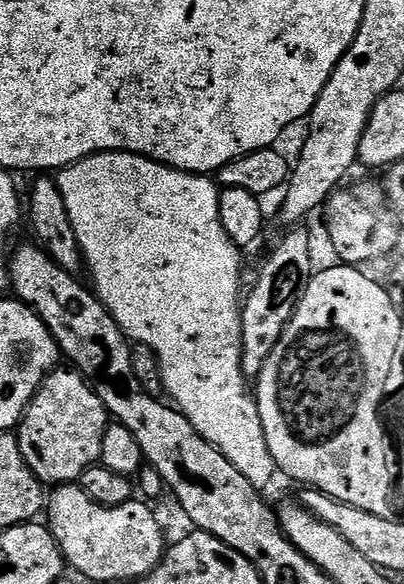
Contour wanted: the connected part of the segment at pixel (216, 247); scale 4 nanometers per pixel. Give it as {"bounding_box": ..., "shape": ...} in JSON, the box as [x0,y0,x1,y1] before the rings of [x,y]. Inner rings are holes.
{"bounding_box":[55,151,278,488],"shape":[[[97,151],[96,154],[88,155],[85,159],[79,159],[77,163],[71,163],[70,166],[63,168],[55,176],[55,180],[62,193],[62,201],[66,201],[66,213],[78,237],[80,251],[84,254],[83,266],[88,267],[89,273],[92,274],[91,286],[94,288],[96,298],[112,314],[116,324],[124,330],[125,335],[133,344],[145,343],[150,349],[154,349],[160,366],[160,382],[163,390],[166,395],[168,391],[167,398],[186,416],[190,425],[194,425],[194,429],[198,429],[198,433],[206,437],[210,445],[217,447],[226,457],[226,461],[230,461],[230,465],[234,465],[234,469],[238,469],[238,473],[246,477],[246,481],[250,481],[255,487],[267,488],[267,483],[278,475],[278,468],[274,457],[270,457],[270,449],[266,445],[262,417],[258,413],[258,405],[250,390],[249,380],[245,379],[242,373],[242,321],[240,320],[242,306],[240,255],[242,251],[234,241],[230,241],[226,229],[222,229],[221,188],[207,175],[194,175],[190,171],[180,171],[176,167],[167,167],[165,163],[159,163],[129,151]]]}

